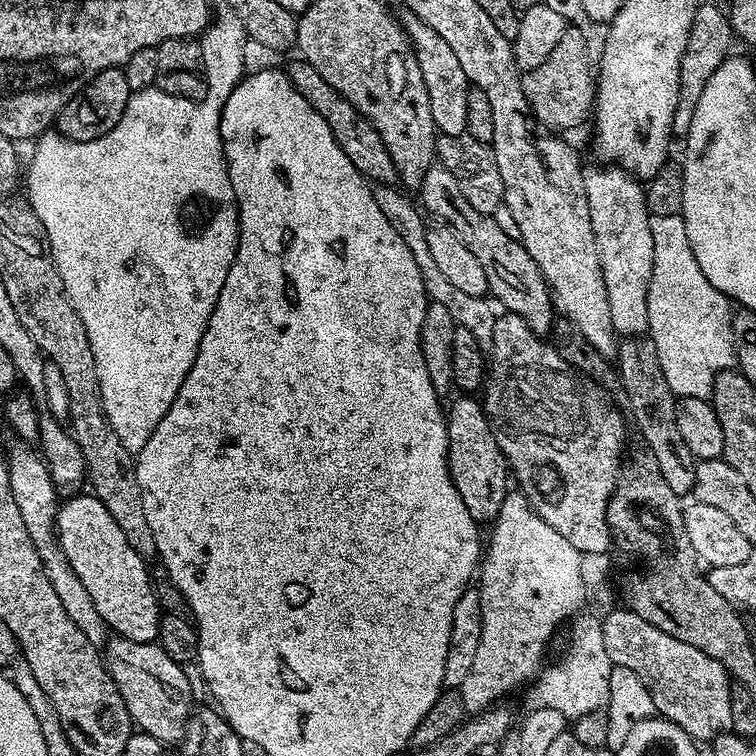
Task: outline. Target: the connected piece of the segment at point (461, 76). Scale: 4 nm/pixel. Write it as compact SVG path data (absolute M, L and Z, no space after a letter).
M408 14L405 17L402 27L408 34L408 42L422 70L422 82L426 82L426 90L430 94L430 114L434 118L437 133L440 136L465 135L466 94L470 85L458 57L454 55L454 50L450 50L450 46L446 46L446 38L439 36L438 30L430 30L430 26L426 26L426 22L422 22L417 16Z

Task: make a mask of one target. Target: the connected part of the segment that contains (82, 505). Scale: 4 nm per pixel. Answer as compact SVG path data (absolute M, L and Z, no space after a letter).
M85 494L85 496L72 496L68 501L59 505L56 513L56 534L60 537L60 545L78 578L82 578L82 586L86 586L86 594L98 606L98 614L115 635L130 638L130 642L153 643L158 637L162 608L156 601L156 588L152 585L152 576L148 573L149 565L126 542L126 534L114 518L110 518L110 510L102 506L97 496Z

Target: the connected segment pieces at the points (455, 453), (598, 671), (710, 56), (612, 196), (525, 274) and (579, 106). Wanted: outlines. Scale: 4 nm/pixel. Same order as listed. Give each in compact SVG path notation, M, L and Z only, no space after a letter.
M464 394L452 405L447 405L448 422L448 473L452 475L454 486L470 510L470 518L478 522L495 521L502 510L502 502L510 491L510 469L508 459L502 454L494 434L490 430L488 415L484 412L483 403L471 395Z
M600 635L584 636L577 642L576 649L565 658L561 668L545 670L544 677L536 684L535 703L542 708L558 710L566 718L607 709L613 667L610 654L606 654L606 646Z
M697 3L694 22L690 26L690 38L686 38L686 50L680 63L680 92L674 110L672 131L676 134L687 133L690 118L694 118L694 106L698 106L698 98L702 98L702 90L706 90L706 82L710 74L729 55L728 47L734 44L732 25L728 23L725 9L716 4Z
M595 166L584 173L584 189L590 206L590 222L594 230L594 242L598 246L598 258L602 266L602 278L606 282L606 298L610 298L610 322L614 322L614 330L620 338L640 338L648 332L648 275L654 270L654 238L650 238L650 213L645 200L645 189L641 181L628 173L617 170L612 166Z
M433 162L430 170L426 170L426 178L422 178L418 195L423 211L429 217L448 224L465 244L466 250L482 264L482 269L486 272L488 292L500 299L501 309L518 314L518 318L522 318L522 322L530 326L535 336L547 337L547 332L549 335L554 328L552 290L545 282L542 270L538 270L534 258L530 258L519 239L502 230L495 215L474 210L474 206L466 202L458 182L454 182L454 174L450 174L450 170L446 170L439 162Z
M568 26L561 41L540 66L523 73L524 97L537 123L545 129L563 132L589 119L594 108L594 64L588 61L588 40L580 28Z

